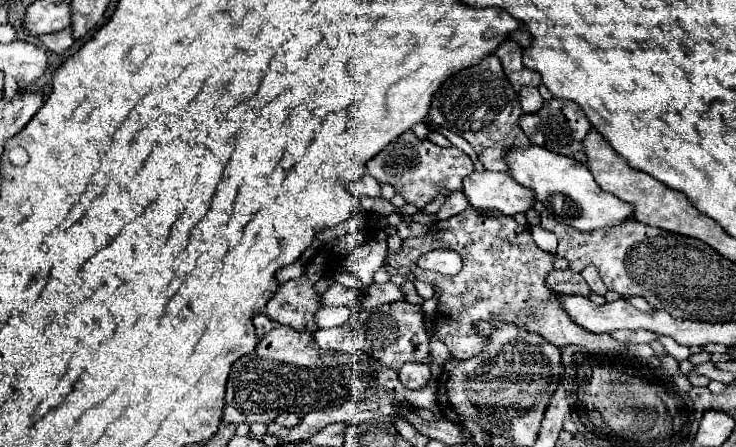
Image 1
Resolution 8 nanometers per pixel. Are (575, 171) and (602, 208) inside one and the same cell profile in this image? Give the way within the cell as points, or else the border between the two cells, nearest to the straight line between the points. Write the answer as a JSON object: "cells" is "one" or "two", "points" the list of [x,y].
{"cells":"one","points":[[581,194]]}

